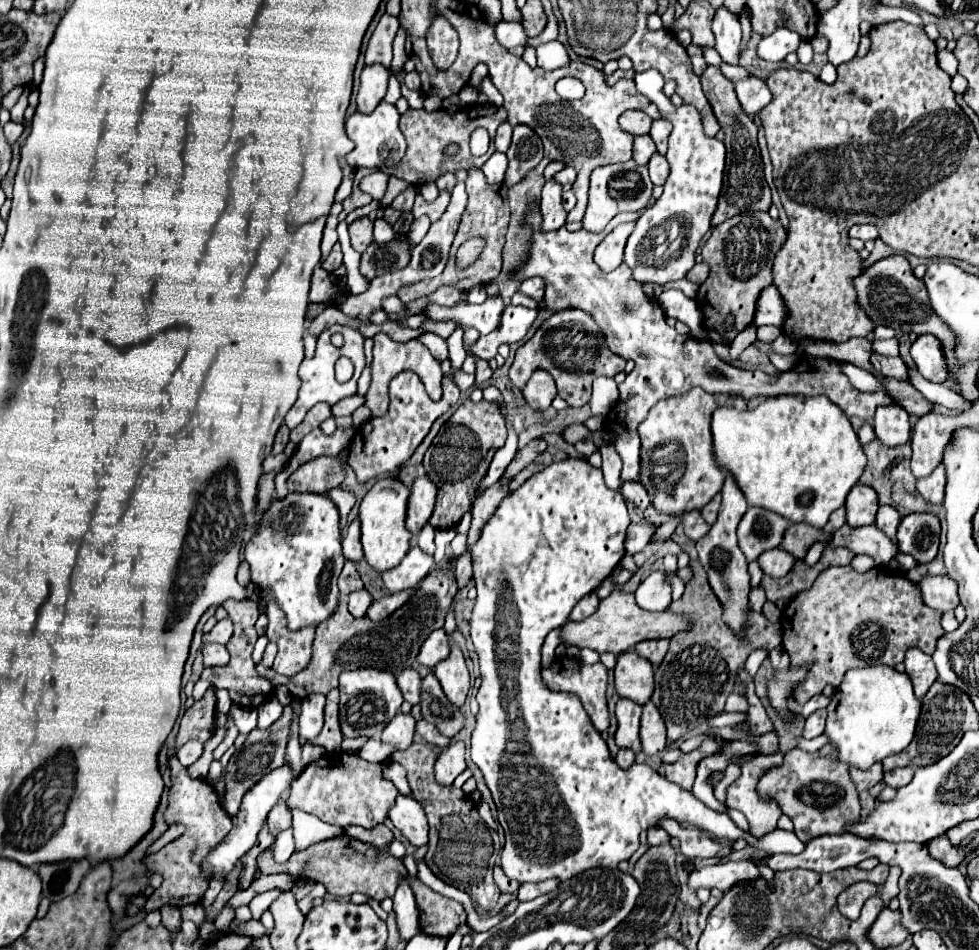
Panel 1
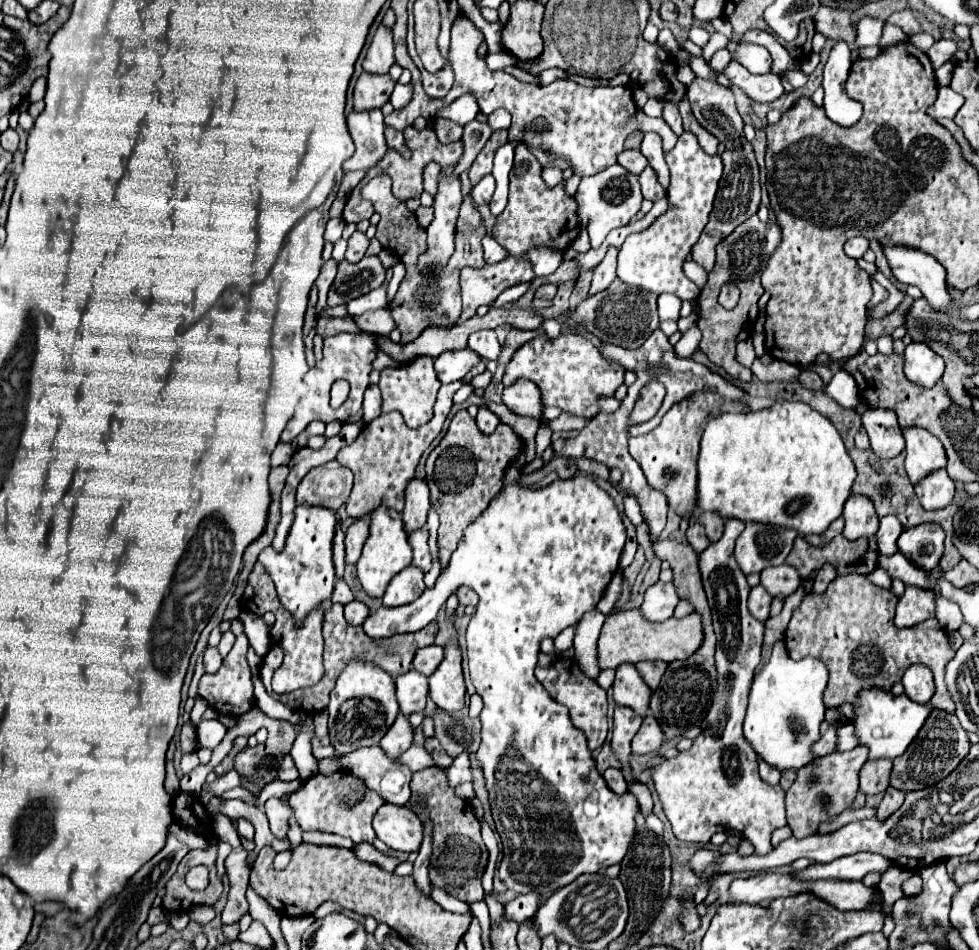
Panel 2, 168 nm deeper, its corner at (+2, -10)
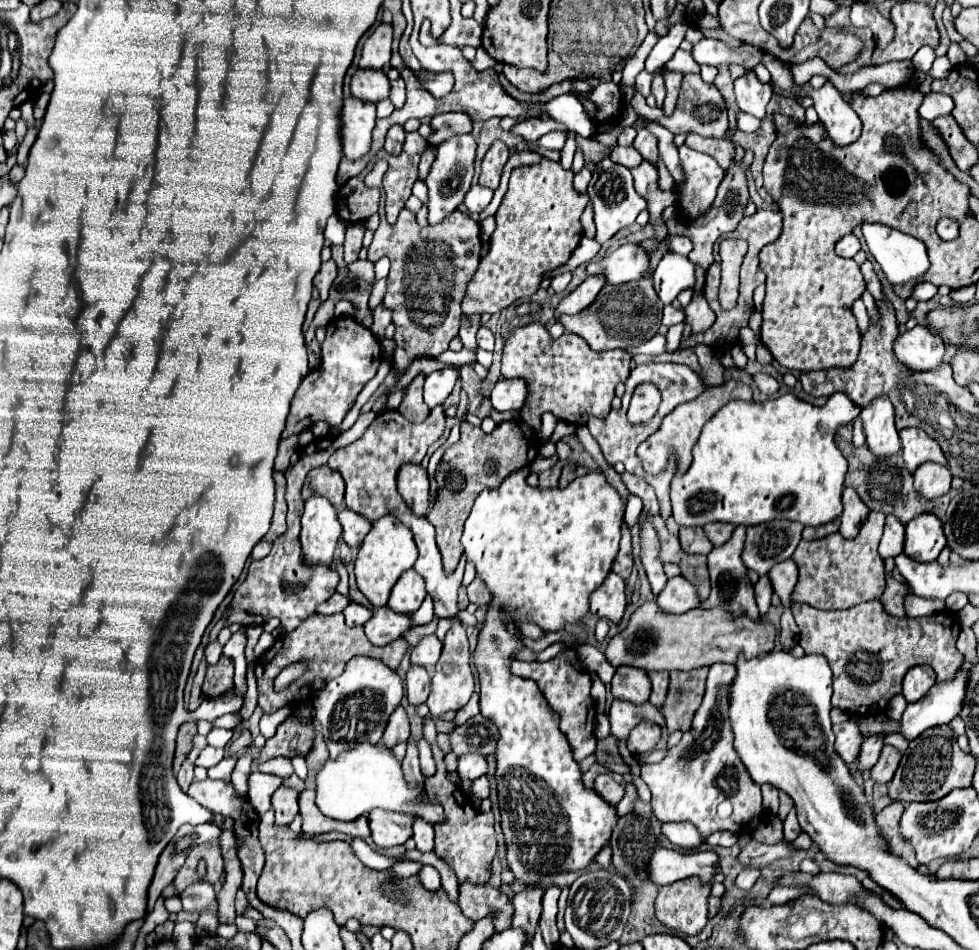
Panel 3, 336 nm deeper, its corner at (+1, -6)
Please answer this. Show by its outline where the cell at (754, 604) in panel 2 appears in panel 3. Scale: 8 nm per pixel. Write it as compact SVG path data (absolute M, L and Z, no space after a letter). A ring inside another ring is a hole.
M760 576L760 580L756 582L756 602L760 608L760 616L764 616L770 608L770 598L772 598L772 584L768 580L768 576Z

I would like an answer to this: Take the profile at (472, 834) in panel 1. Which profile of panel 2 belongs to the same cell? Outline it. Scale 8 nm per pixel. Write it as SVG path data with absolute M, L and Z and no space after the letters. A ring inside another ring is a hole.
M425 768L421 772L415 772L413 780L411 780L411 792L413 792L413 796L425 796L427 798L431 820L433 820L433 854L431 854L431 866L429 866L431 884L447 890L449 894L453 894L455 898L459 898L463 902L483 900L481 872L477 868L485 868L489 854L487 854L487 848L485 848L485 844L481 840L481 822L475 818L471 802L459 798L455 794L455 790L449 788L445 772L439 770L439 768Z

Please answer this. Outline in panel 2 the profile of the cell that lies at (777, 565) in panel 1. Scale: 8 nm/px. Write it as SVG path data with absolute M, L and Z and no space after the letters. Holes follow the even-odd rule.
M781 564L781 566L773 566L773 568L765 568L765 572L761 572L761 584L773 598L785 600L799 588L801 576L793 566Z

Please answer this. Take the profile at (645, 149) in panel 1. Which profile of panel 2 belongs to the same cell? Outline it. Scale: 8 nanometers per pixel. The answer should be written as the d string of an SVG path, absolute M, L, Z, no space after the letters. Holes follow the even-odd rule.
M623 150L619 156L617 156L617 162L627 168L631 174L641 174L643 168L647 166L647 160L645 156L641 156L639 150Z

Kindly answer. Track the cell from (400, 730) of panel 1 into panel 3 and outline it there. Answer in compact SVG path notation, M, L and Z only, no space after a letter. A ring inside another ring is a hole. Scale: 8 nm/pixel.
M398 706L388 720L388 726L386 726L384 736L382 736L382 744L392 748L394 744L406 742L408 738L410 738L410 722L408 722L404 706Z

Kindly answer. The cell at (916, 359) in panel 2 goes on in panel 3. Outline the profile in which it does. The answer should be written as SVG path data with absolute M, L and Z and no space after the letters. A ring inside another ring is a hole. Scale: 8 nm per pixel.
M916 326L912 330L902 332L896 338L894 352L902 364L912 370L930 370L942 364L944 344L938 336L928 332L924 326Z

